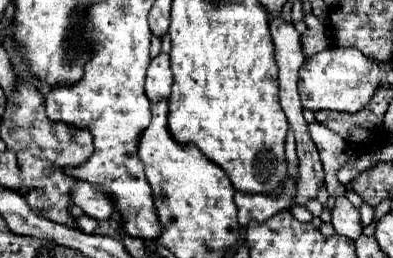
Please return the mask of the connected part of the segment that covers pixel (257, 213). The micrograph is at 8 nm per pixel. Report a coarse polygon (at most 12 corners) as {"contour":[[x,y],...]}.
{"contour":[[286,137],[288,176],[280,198],[236,192],[240,226],[266,222],[294,202],[298,156]]}

